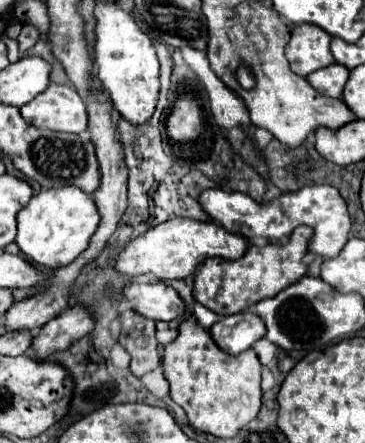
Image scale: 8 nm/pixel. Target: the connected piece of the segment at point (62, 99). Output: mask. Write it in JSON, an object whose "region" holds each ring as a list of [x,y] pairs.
{"region":[[[50,83],[44,93],[20,109],[26,123],[52,131],[82,133],[88,127],[86,105],[76,89]]]}

